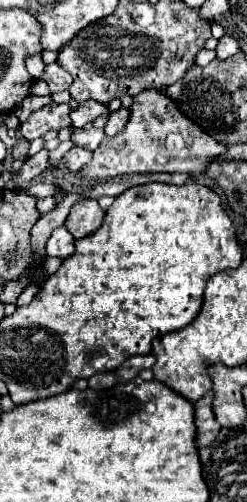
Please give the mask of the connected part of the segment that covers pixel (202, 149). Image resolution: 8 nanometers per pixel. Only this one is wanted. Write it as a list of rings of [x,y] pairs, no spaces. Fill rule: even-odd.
[[[146,89],[134,97],[126,127],[118,135],[102,139],[100,147],[92,153],[92,161],[80,169],[80,175],[92,181],[134,173],[190,173],[196,177],[224,151],[226,145],[216,143],[216,139],[180,113],[168,95],[158,89]]]

